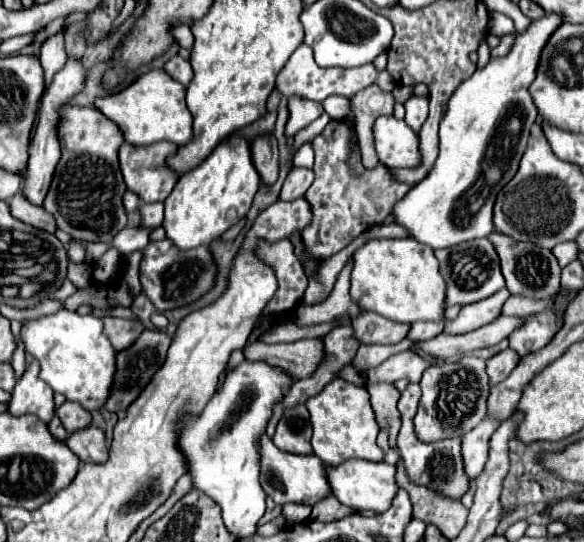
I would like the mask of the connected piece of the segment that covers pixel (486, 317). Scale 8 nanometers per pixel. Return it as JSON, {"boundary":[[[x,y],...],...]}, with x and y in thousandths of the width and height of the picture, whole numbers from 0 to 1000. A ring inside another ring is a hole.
{"boundary":[[[861,531],[861,535],[854,535],[851,542],[844,542],[830,554],[793,565],[779,590],[762,594],[759,613],[762,616],[796,616],[796,613],[810,613],[810,609],[844,594],[858,579],[858,565],[868,550],[872,550],[872,535]]]}

